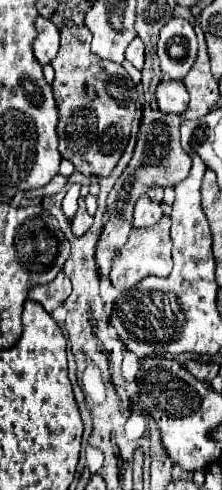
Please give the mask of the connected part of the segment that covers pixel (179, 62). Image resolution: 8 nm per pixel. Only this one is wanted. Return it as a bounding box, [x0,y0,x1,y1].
[157,18,197,80]

